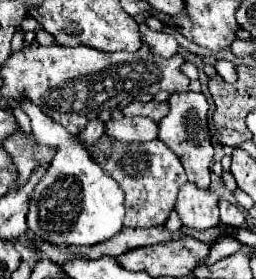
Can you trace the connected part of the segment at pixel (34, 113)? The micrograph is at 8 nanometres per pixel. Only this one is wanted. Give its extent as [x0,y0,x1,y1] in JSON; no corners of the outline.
[17,96,125,246]

